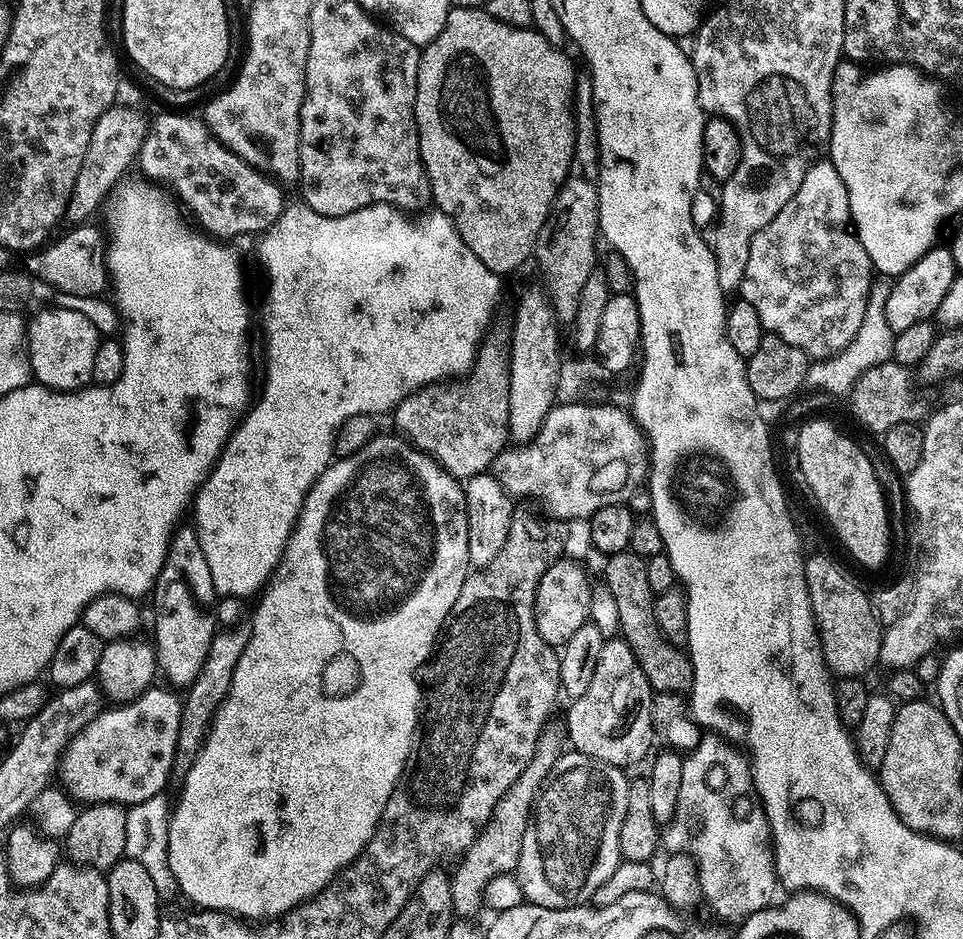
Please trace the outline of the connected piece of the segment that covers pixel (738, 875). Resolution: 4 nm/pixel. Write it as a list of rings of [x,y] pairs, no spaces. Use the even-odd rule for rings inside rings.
[[[708,734],[684,756],[682,786],[678,789],[678,806],[674,810],[670,831],[673,832],[673,842],[680,847],[677,849],[690,850],[691,855],[698,859],[703,903],[708,903],[724,920],[742,922],[763,908],[773,907],[778,881],[776,866],[772,863],[768,819],[752,786],[752,769],[749,761],[739,751],[734,751],[721,737]]]

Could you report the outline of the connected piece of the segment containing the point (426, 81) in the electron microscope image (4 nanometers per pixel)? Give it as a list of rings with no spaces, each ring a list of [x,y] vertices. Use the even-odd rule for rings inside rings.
[[[453,7],[448,12],[448,24],[442,30],[442,34],[438,34],[438,38],[434,38],[434,42],[423,45],[420,53],[420,61],[418,62],[418,82],[416,83],[416,101],[414,102],[414,114],[416,115],[416,129],[420,135],[420,157],[424,163],[424,175],[428,177],[428,182],[432,186],[432,200],[435,207],[439,211],[445,212],[450,218],[450,222],[458,230],[458,234],[462,238],[462,242],[466,242],[466,246],[470,246],[470,250],[474,250],[474,254],[478,254],[478,262],[482,262],[482,266],[486,266],[491,272],[497,276],[507,277],[507,272],[516,272],[523,266],[527,260],[533,255],[536,247],[536,239],[542,230],[542,226],[546,222],[546,218],[552,209],[554,198],[558,194],[558,190],[562,186],[562,182],[568,173],[568,167],[572,161],[574,154],[574,118],[572,117],[572,91],[576,85],[578,69],[568,61],[568,56],[557,45],[546,42],[546,38],[542,38],[542,34],[537,32],[535,28],[515,28],[514,26],[506,26],[502,22],[498,22],[494,18],[490,18],[490,14],[483,8],[458,8]]]

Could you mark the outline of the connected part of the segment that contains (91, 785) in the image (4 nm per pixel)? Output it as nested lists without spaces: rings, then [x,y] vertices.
[[[153,686],[145,690],[143,694],[136,700],[130,700],[121,703],[119,706],[114,706],[118,708],[109,707],[107,710],[101,711],[100,715],[96,716],[94,722],[90,723],[71,741],[68,745],[68,749],[64,755],[64,763],[62,766],[62,776],[68,779],[67,787],[69,789],[77,788],[80,791],[79,799],[84,802],[91,802],[94,804],[123,804],[125,806],[131,806],[133,804],[138,804],[140,802],[145,802],[146,799],[152,798],[155,795],[163,793],[168,787],[168,779],[172,776],[172,767],[175,766],[176,760],[178,761],[178,753],[180,751],[179,746],[179,730],[180,730],[180,719],[182,718],[184,706],[181,697],[171,692],[173,689],[159,688],[159,686]]]

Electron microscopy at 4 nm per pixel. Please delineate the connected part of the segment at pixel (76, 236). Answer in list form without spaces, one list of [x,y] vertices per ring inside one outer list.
[[[84,222],[73,232],[68,232],[48,252],[39,253],[35,275],[45,280],[57,293],[69,292],[74,295],[103,297],[110,288],[110,271],[106,251],[106,232],[95,228],[95,223]]]

